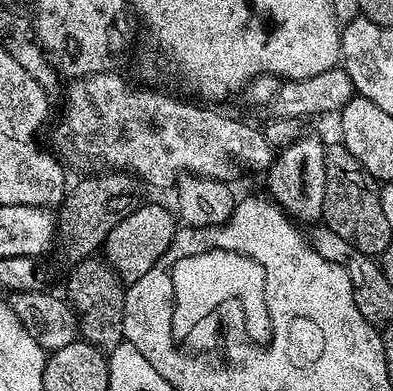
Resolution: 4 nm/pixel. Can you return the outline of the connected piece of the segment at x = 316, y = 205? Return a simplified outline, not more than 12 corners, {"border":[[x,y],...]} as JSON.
{"border":[[299,135],[275,155],[269,199],[299,225],[322,220],[327,145]]}

